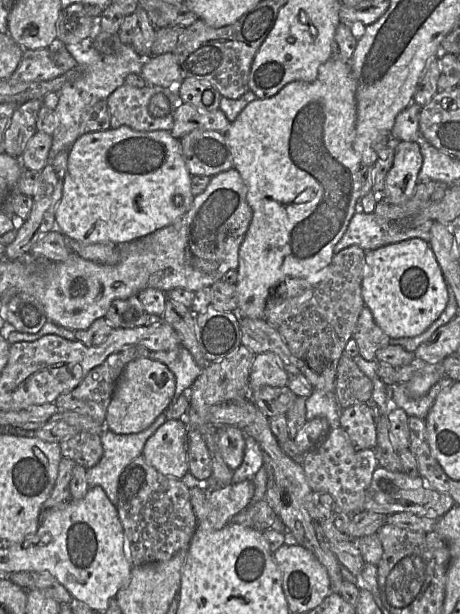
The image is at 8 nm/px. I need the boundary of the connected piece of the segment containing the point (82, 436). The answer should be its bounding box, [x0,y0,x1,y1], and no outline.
[59,432,103,469]

